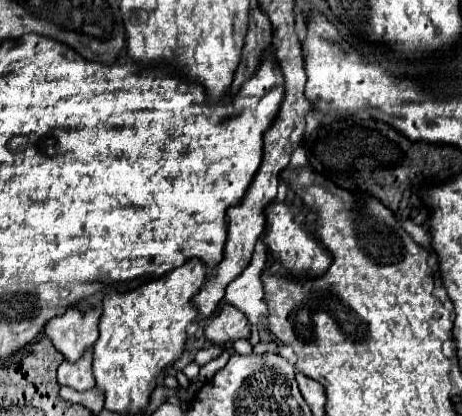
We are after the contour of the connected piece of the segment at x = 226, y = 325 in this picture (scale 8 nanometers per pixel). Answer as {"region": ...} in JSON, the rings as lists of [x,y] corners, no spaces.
{"region":[[[224,304],[218,314],[206,326],[206,338],[212,344],[226,344],[240,338],[250,336],[250,322],[248,318],[234,306]]]}

